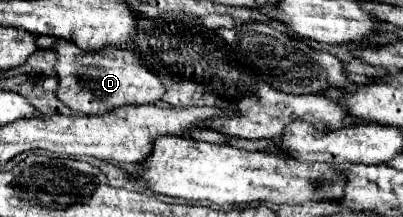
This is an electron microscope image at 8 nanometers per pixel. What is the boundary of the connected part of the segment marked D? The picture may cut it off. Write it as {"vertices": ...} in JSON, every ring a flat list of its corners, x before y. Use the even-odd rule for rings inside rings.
{"vertices":[[60,39,56,45,56,55,56,73,60,79,56,95,78,113,104,115,124,105,148,105,164,97,162,79,154,71,150,71,150,67,142,61,140,53,136,53,134,47,84,51,72,41]]}

